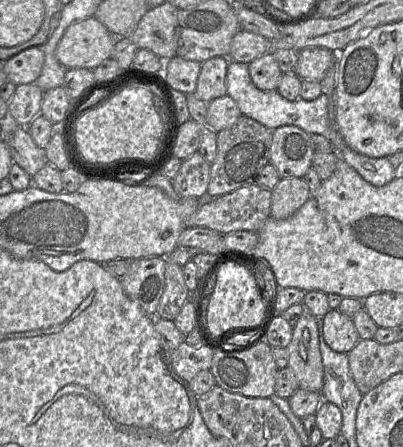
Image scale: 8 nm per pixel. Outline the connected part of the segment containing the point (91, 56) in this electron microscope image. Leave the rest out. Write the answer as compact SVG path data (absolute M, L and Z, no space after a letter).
M90 17L68 27L56 48L56 58L66 69L94 69L112 56L116 38Z

